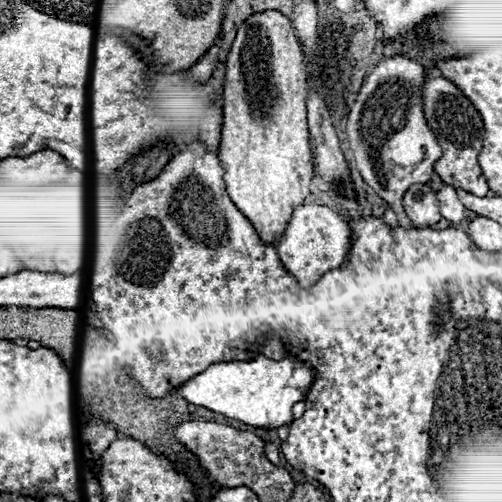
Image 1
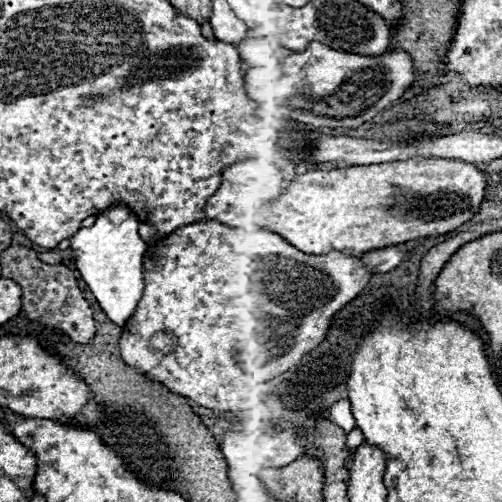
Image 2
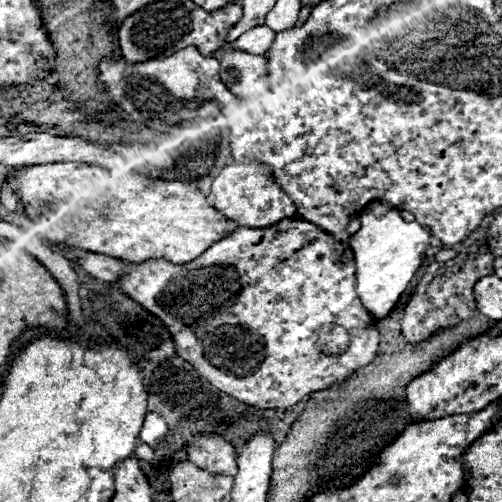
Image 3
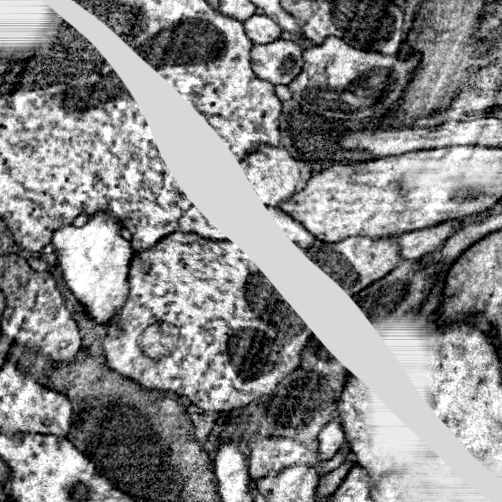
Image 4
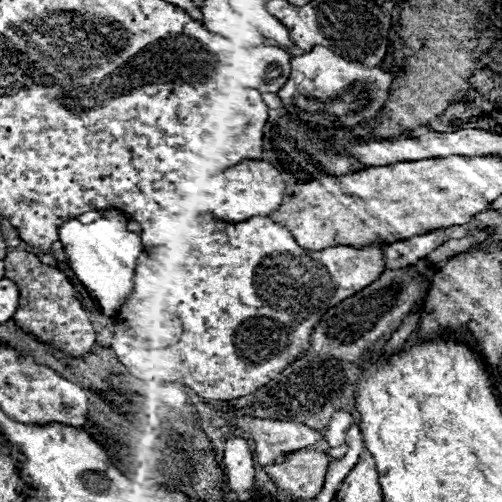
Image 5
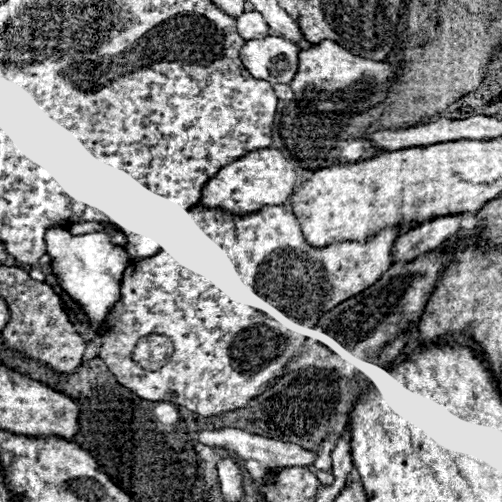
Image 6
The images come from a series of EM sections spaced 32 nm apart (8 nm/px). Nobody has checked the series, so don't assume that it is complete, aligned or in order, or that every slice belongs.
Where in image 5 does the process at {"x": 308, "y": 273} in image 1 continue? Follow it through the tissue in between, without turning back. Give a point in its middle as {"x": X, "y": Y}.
{"x": 256, "y": 189}

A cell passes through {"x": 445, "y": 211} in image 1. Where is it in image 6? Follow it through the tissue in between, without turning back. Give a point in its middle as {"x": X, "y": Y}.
{"x": 252, "y": 25}

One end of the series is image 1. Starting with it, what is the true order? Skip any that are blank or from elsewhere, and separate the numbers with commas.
1, 2, 3, 4, 5, 6

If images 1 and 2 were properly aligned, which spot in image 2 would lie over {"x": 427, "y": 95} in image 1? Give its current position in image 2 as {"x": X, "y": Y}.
{"x": 372, "y": 46}

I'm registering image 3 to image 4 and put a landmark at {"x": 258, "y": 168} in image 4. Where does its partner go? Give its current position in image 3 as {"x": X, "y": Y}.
{"x": 256, "y": 189}

